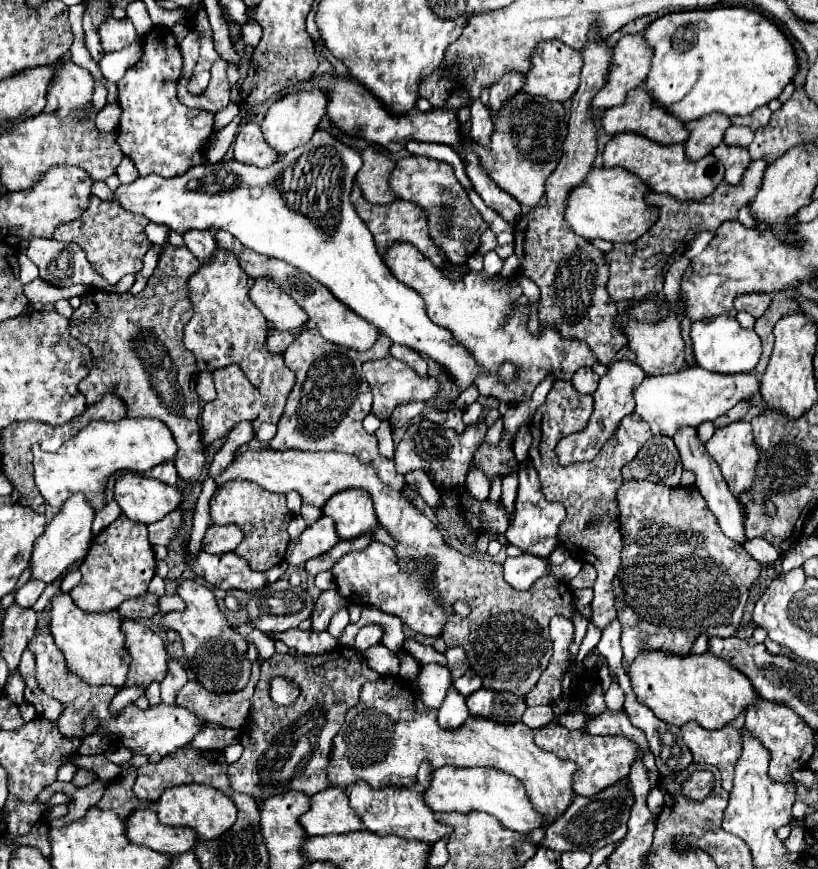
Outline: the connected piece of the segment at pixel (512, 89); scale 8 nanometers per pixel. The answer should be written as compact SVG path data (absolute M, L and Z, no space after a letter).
M506 73L504 77L500 77L500 81L496 81L496 85L488 87L490 93L490 107L492 111L500 109L504 101L508 101L512 95L516 95L516 91L522 89L524 83L524 75L522 73Z

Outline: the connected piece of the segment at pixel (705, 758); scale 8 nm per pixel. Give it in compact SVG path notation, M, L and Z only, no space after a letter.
M686 723L682 725L682 737L692 751L694 763L708 763L718 767L722 773L722 787L730 791L734 765L740 759L742 733L732 725L726 725L720 731L708 731L696 723Z

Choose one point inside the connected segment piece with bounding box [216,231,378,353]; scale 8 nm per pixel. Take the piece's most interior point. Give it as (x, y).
(337, 323)

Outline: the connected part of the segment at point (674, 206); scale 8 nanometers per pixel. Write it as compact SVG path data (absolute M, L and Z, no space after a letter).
M752 161L740 185L730 185L722 181L712 195L708 195L698 203L680 203L670 195L650 193L650 205L656 207L660 213L658 221L636 243L614 245L614 249L604 255L610 267L610 277L606 285L610 297L614 301L632 301L662 291L664 277L670 265L678 261L686 251L686 241L690 241L698 231L716 231L726 219L736 219L738 209L750 203L752 197L756 195L764 169L766 169L766 161Z

